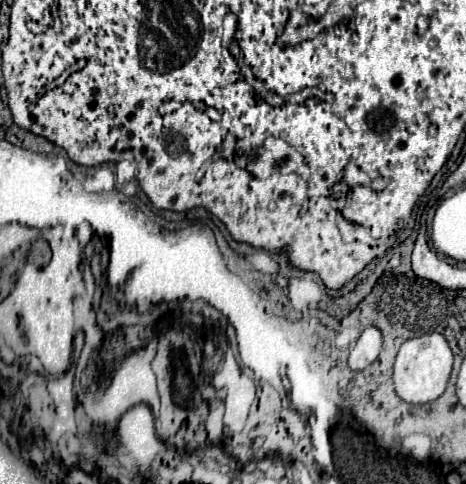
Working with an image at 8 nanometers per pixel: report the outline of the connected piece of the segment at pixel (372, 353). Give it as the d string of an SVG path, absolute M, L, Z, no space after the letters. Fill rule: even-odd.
M366 327L362 331L362 335L358 337L356 345L350 351L350 357L348 357L350 369L354 369L354 371L366 369L368 365L372 365L376 361L380 349L382 349L382 333L380 333L380 329L378 327Z

